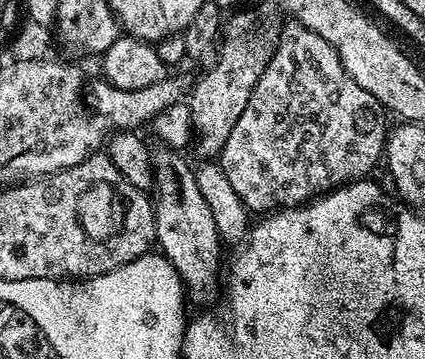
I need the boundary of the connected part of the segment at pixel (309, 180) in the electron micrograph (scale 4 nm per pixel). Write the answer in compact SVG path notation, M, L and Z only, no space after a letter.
M287 20L273 56L265 72L261 72L245 112L237 116L237 124L233 124L233 132L229 132L217 161L248 211L256 210L256 215L263 216L288 206L302 206L320 194L366 179L378 162L380 165L389 133L386 117L384 106L345 70L338 50L321 40L317 32L305 28L305 24Z

